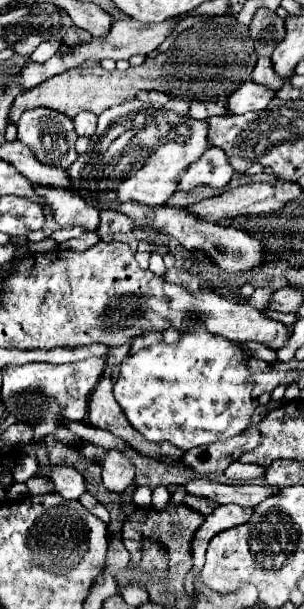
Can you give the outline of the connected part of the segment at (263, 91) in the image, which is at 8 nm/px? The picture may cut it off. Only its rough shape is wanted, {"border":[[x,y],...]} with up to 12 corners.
{"border":[[247,81],[227,101],[235,115],[265,109],[277,89]]}

